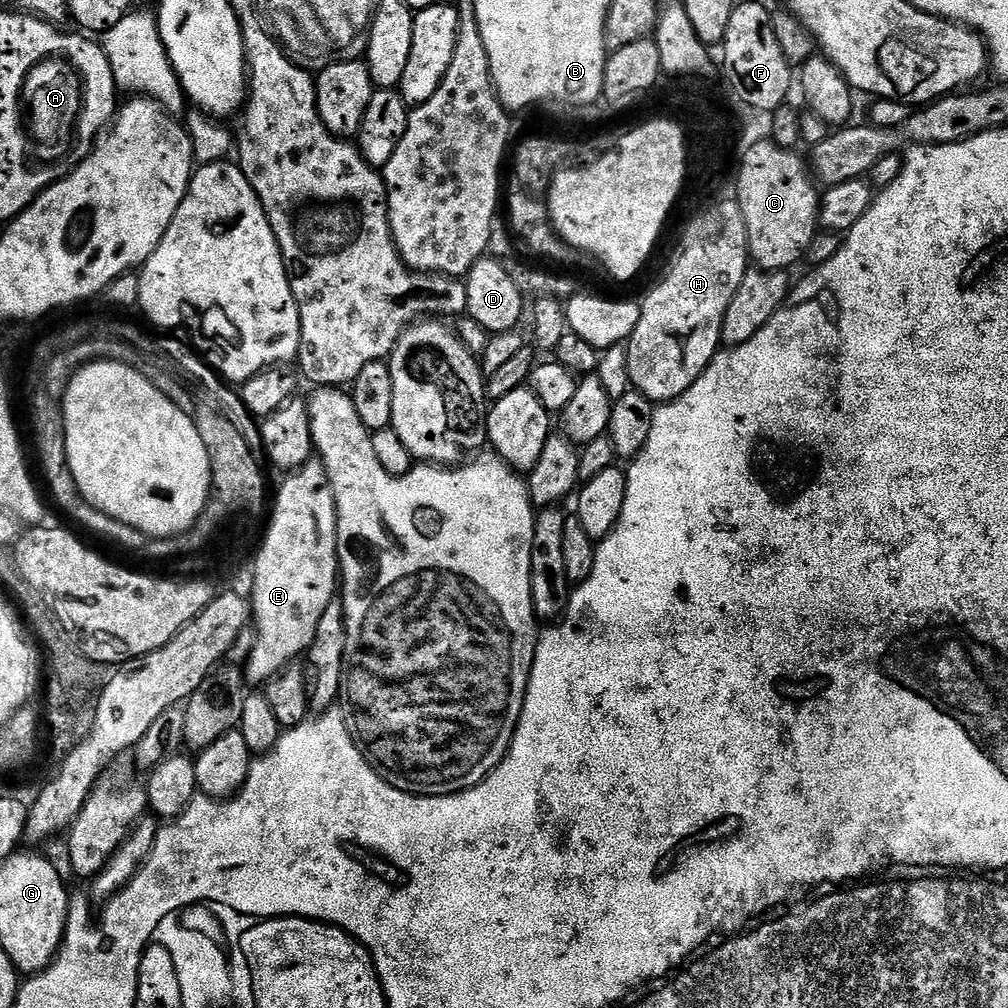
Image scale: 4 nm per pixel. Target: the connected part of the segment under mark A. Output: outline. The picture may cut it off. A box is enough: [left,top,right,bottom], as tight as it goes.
[22,58,82,162]

